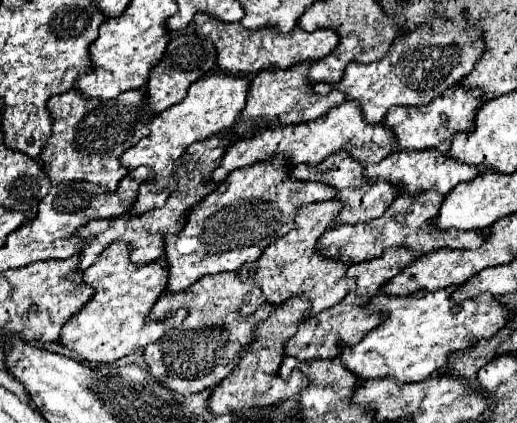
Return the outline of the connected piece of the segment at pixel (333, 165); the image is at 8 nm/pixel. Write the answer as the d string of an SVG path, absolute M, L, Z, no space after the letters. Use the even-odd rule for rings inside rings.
M337 151L337 153L329 155L325 159L325 163L317 163L315 167L295 165L291 175L295 179L321 181L321 183L333 185L339 191L339 199L345 203L345 207L341 209L339 219L335 221L337 225L341 225L341 223L363 223L363 221L381 217L397 197L395 187L391 187L391 183L381 183L381 179L379 179L379 183L367 183L367 179L363 179L363 165L357 159L351 159L351 155L347 155L347 151Z

